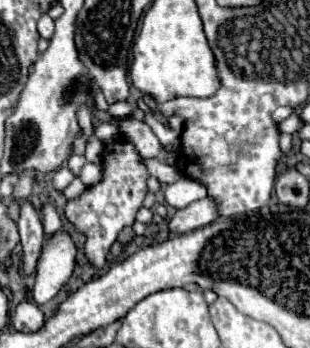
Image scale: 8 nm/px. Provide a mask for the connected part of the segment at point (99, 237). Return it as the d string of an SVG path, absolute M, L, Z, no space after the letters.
M120 139L104 149L102 167L104 167L104 179L86 189L80 197L74 201L68 201L66 205L66 217L86 235L86 257L94 267L104 267L108 251L112 243L116 241L118 233L132 225L136 219L136 211L142 207L144 195L148 191L146 179L148 171L140 163L140 155L136 153L134 145L126 139Z

